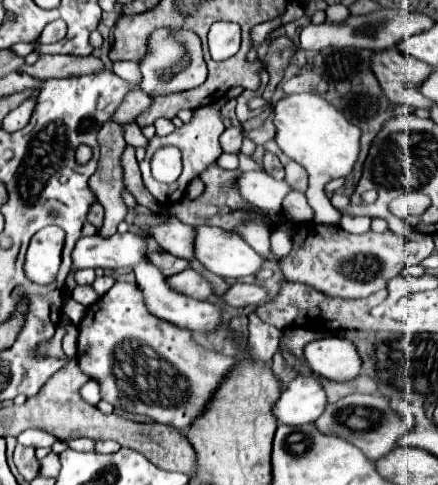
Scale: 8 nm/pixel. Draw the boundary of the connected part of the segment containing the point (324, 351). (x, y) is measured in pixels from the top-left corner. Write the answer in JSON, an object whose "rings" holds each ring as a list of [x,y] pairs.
{"rings":[[[343,337],[311,341],[305,345],[303,355],[313,373],[331,381],[351,381],[361,371],[357,349]]]}

